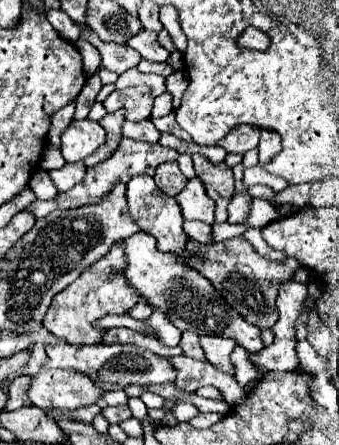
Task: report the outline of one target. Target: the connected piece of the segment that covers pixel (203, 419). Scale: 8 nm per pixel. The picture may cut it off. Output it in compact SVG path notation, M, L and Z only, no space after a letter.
M200 413L190 420L190 424L192 424L194 428L208 428L208 426L216 424L218 420L220 420L220 414L218 413Z

